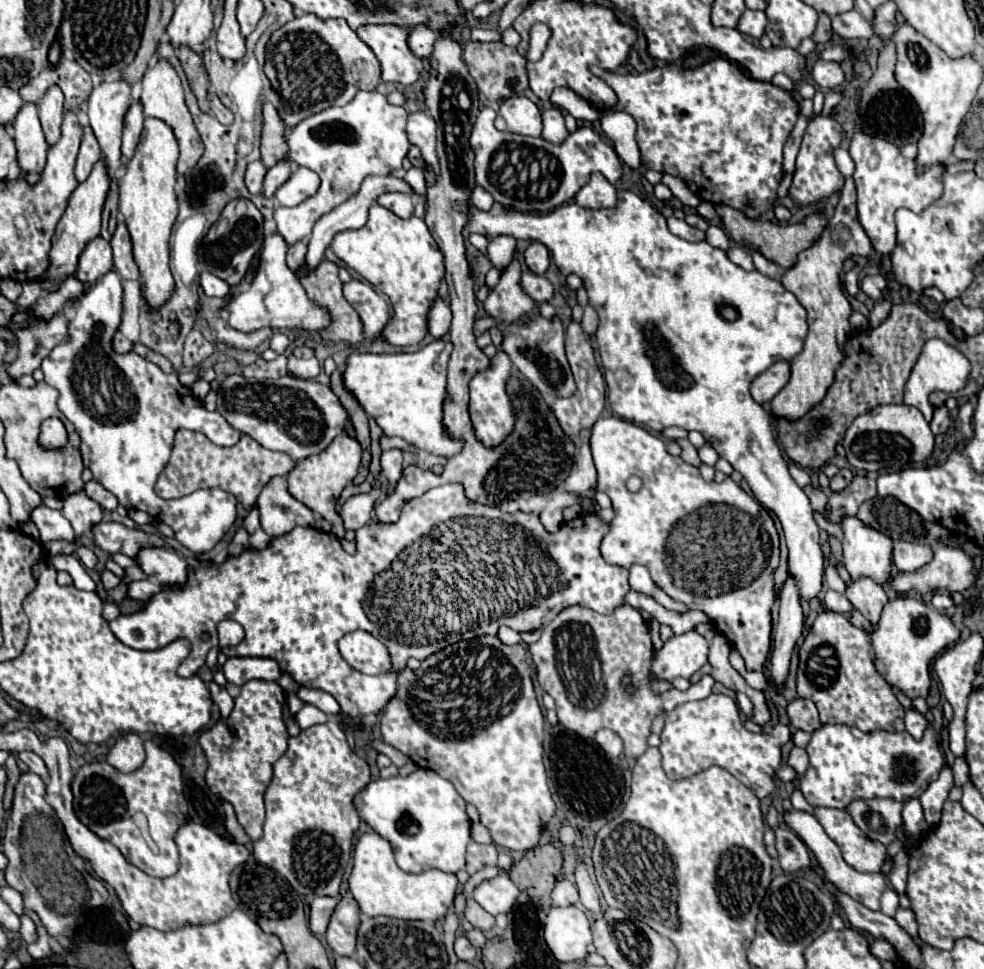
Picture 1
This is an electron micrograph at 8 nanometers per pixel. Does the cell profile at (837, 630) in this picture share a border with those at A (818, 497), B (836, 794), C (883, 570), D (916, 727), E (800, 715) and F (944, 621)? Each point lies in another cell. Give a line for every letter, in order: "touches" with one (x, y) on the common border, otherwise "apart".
A: apart
B: touches (863, 729)
C: apart
D: touches (903, 720)
E: touches (815, 706)
F: touches (874, 662)

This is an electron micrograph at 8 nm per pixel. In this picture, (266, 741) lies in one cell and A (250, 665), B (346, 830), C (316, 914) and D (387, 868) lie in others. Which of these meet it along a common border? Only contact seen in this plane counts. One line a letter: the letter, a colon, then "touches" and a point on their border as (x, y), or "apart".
A: touches (258, 679)
B: touches (265, 791)
C: apart
D: apart

